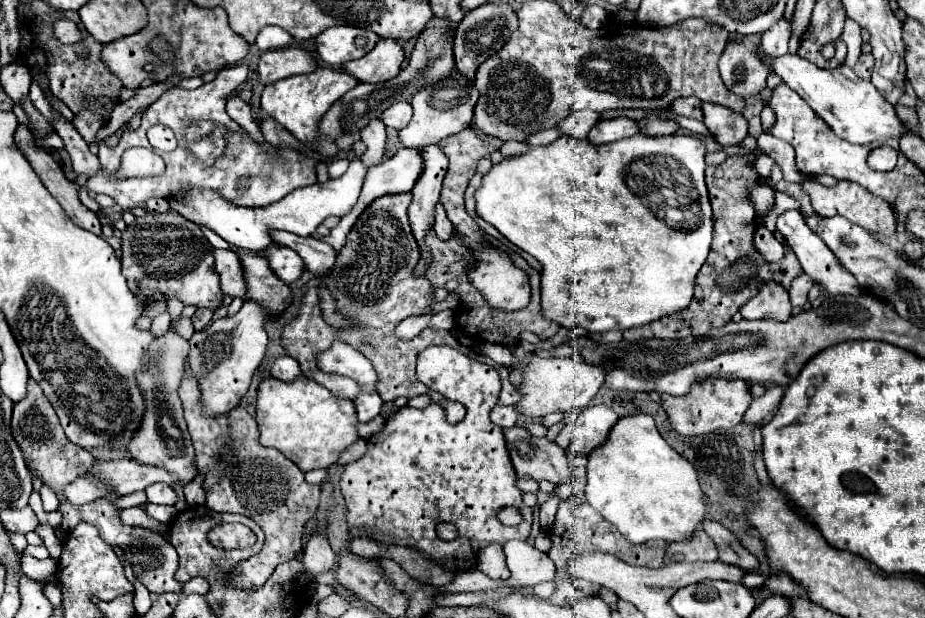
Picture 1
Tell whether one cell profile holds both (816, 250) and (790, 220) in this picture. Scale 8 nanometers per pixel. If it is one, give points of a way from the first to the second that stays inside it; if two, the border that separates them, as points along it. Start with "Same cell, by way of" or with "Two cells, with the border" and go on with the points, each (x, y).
Same cell, by way of (802, 233)

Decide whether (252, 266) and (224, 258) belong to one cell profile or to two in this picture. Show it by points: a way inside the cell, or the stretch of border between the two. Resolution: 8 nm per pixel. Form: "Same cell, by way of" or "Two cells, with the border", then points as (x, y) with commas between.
Two cells, with the border (233, 248), (243, 266), (248, 300)

